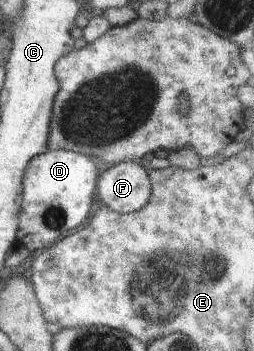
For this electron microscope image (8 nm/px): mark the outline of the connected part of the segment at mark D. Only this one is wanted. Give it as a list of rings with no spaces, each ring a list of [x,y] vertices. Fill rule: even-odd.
[[[49,149],[29,161],[22,175],[17,245],[25,247],[30,253],[36,253],[37,249],[44,249],[85,225],[93,213],[91,201],[101,175],[95,162],[79,152]]]

